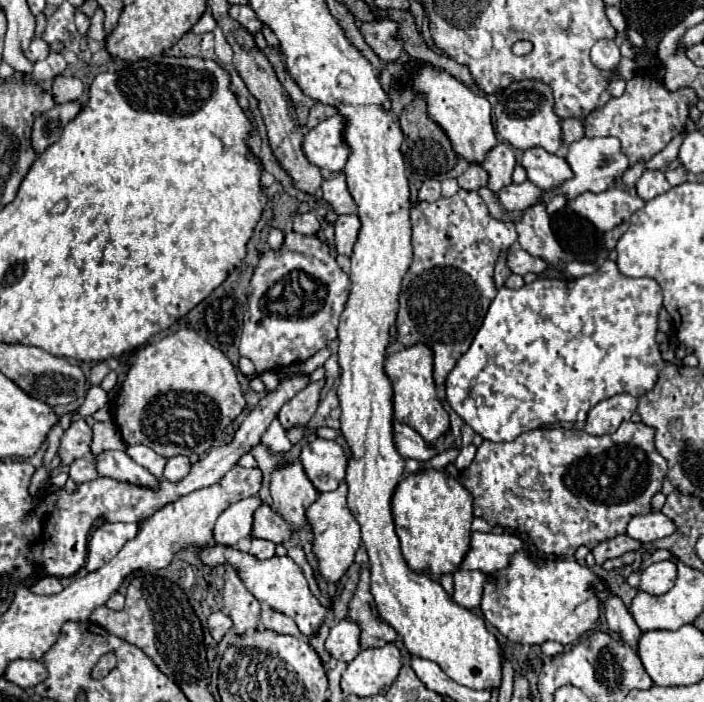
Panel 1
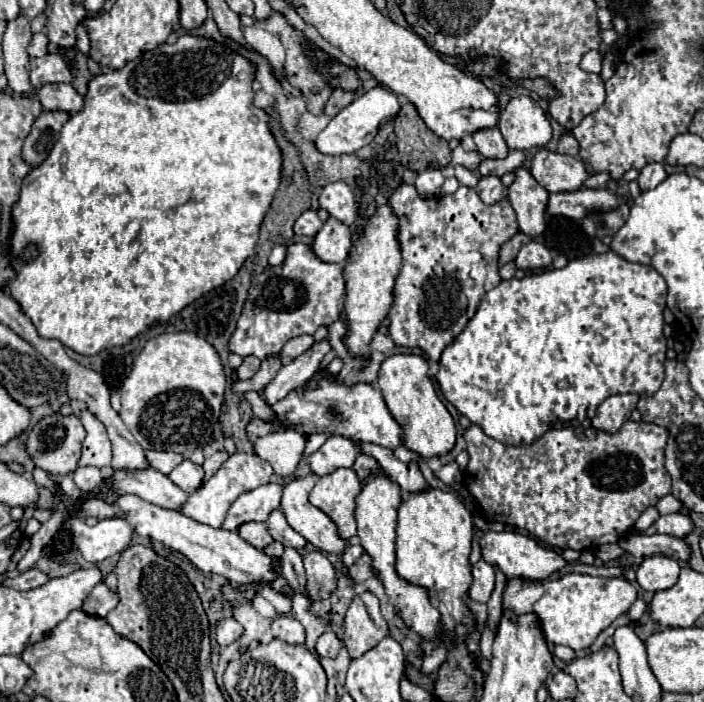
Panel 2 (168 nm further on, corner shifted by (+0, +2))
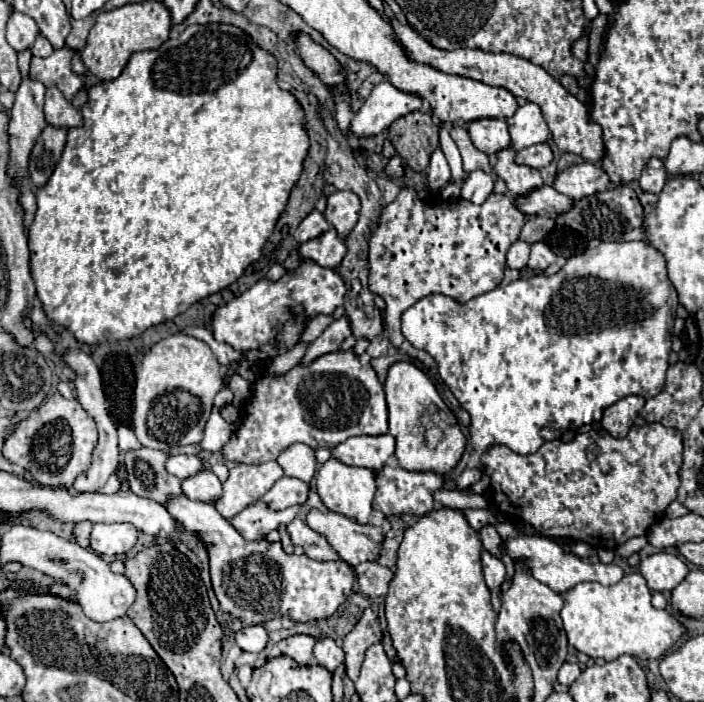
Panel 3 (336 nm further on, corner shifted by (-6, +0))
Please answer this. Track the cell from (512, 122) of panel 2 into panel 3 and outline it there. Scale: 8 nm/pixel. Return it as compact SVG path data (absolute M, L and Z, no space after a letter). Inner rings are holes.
M536 103L518 107L518 111L508 119L508 129L514 151L536 143L546 143L550 137L550 129L542 117L542 109Z

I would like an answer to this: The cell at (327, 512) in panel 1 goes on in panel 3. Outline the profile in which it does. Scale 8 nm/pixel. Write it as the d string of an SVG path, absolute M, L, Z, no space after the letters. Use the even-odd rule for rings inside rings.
M330 457L316 475L316 491L322 499L322 503L340 515L346 515L350 519L354 519L360 525L368 523L368 517L372 513L372 499L376 493L376 483L374 483L374 471L370 469L362 469L362 467L350 467L340 463L338 459Z

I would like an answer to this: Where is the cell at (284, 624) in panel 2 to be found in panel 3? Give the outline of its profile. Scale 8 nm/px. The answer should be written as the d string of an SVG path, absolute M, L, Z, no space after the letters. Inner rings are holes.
M292 635L292 637L282 639L278 643L278 649L284 655L290 655L294 661L298 661L302 665L310 665L310 663L314 663L314 655L312 655L314 643L316 643L316 639L310 635Z

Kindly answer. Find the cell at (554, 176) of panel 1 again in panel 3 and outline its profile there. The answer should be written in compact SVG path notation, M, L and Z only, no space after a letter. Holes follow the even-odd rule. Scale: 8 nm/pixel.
M592 163L572 165L554 177L554 189L572 199L582 199L604 191L608 187L608 175Z

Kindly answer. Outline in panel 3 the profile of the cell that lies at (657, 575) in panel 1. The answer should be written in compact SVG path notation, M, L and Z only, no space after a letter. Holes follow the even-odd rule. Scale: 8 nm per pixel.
M654 553L640 563L640 573L652 591L668 595L688 575L688 567L676 555Z

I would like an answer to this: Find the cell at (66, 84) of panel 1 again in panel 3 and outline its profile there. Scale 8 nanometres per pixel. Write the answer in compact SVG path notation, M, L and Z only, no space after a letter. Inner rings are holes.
M58 87L46 89L46 105L44 105L44 115L50 125L56 127L82 127L84 119L82 113L64 97L64 93Z

